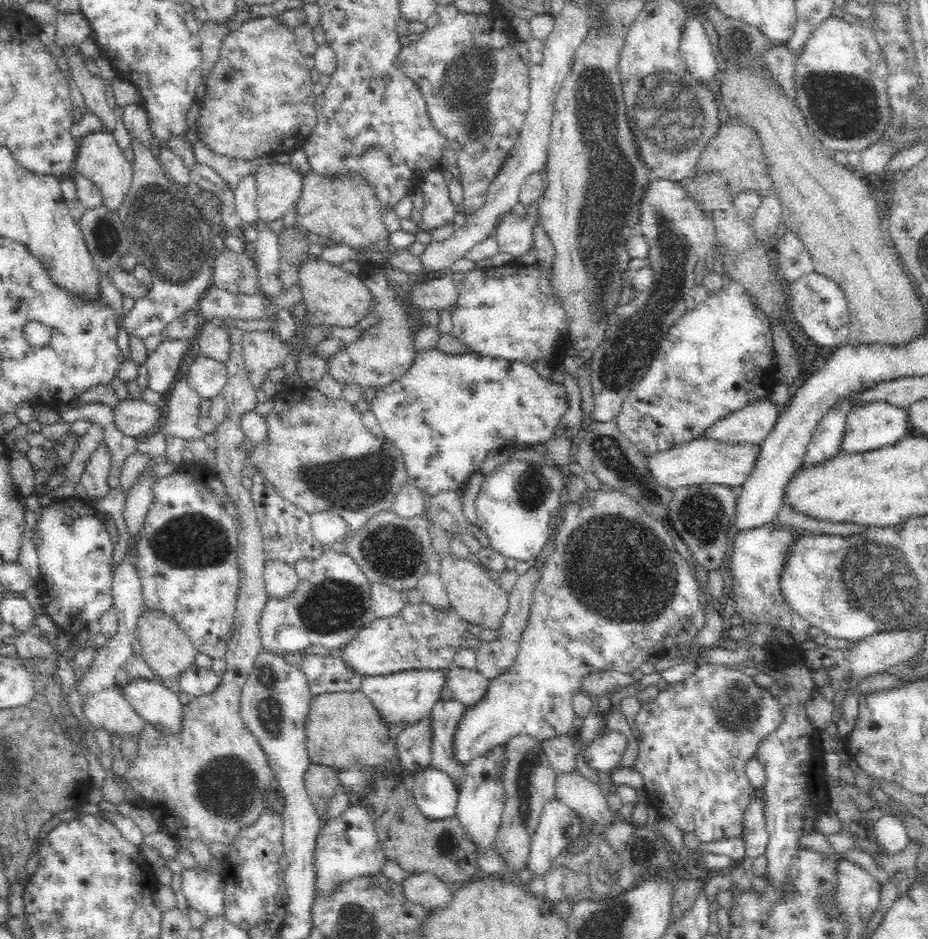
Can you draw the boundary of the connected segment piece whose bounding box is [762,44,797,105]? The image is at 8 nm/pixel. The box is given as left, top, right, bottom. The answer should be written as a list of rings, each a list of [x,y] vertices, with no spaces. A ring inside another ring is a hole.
[[[780,44],[779,46],[774,46],[772,50],[768,50],[762,56],[764,56],[766,64],[768,64],[768,70],[772,74],[772,79],[780,85],[784,93],[797,105],[793,78],[796,65],[786,45]]]

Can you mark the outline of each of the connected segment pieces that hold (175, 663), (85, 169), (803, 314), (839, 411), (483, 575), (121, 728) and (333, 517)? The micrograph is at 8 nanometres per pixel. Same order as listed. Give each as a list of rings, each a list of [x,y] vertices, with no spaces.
[[[156,613],[141,614],[137,622],[136,638],[141,644],[142,658],[153,670],[153,674],[160,676],[164,683],[172,678],[179,680],[180,676],[194,665],[196,655],[199,653],[177,622]]]
[[[94,131],[79,140],[79,148],[74,162],[76,172],[92,180],[99,188],[103,205],[112,211],[118,211],[133,177],[132,163],[124,157],[123,150],[118,146],[113,132]]]
[[[812,271],[798,280],[792,281],[789,291],[792,314],[812,341],[821,347],[831,348],[837,348],[844,344],[851,327],[851,319],[849,318],[847,298],[835,282],[825,275]]]
[[[862,389],[852,391],[824,413],[811,436],[806,456],[804,456],[804,464],[820,464],[842,451],[842,440],[844,440],[844,432],[846,432],[846,418],[852,412],[852,404],[856,403],[862,392]]]
[[[450,552],[440,559],[438,575],[445,584],[451,607],[462,620],[476,624],[483,630],[494,631],[502,626],[502,618],[506,617],[509,610],[509,593],[500,587],[499,581],[490,578],[482,565],[467,558],[460,559]]]
[[[117,684],[86,693],[82,698],[82,712],[94,728],[106,730],[111,738],[117,732],[122,732],[122,736],[129,731],[140,734],[146,723],[134,712]]]
[[[329,511],[311,514],[311,530],[314,538],[326,547],[345,541],[350,534],[348,523],[338,514]]]

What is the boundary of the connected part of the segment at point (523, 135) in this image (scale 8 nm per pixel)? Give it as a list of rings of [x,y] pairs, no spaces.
[[[565,4],[562,12],[555,20],[554,30],[546,38],[544,46],[544,59],[539,65],[528,63],[531,93],[529,96],[529,109],[526,120],[522,126],[518,140],[504,159],[502,168],[495,179],[490,183],[484,206],[473,215],[466,217],[463,226],[456,226],[455,232],[446,240],[430,240],[424,244],[424,250],[418,257],[422,273],[436,272],[441,269],[451,268],[454,263],[464,258],[475,245],[492,236],[495,225],[506,213],[511,212],[512,206],[519,201],[519,192],[525,178],[533,172],[543,172],[547,161],[547,150],[551,134],[552,120],[554,117],[554,104],[562,82],[571,71],[573,57],[588,28],[589,8],[578,9],[574,4]]]

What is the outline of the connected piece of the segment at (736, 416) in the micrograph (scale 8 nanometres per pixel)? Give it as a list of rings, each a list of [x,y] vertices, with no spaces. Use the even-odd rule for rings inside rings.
[[[772,399],[748,401],[736,412],[716,422],[706,436],[738,444],[740,441],[758,445],[776,426],[783,406]]]

